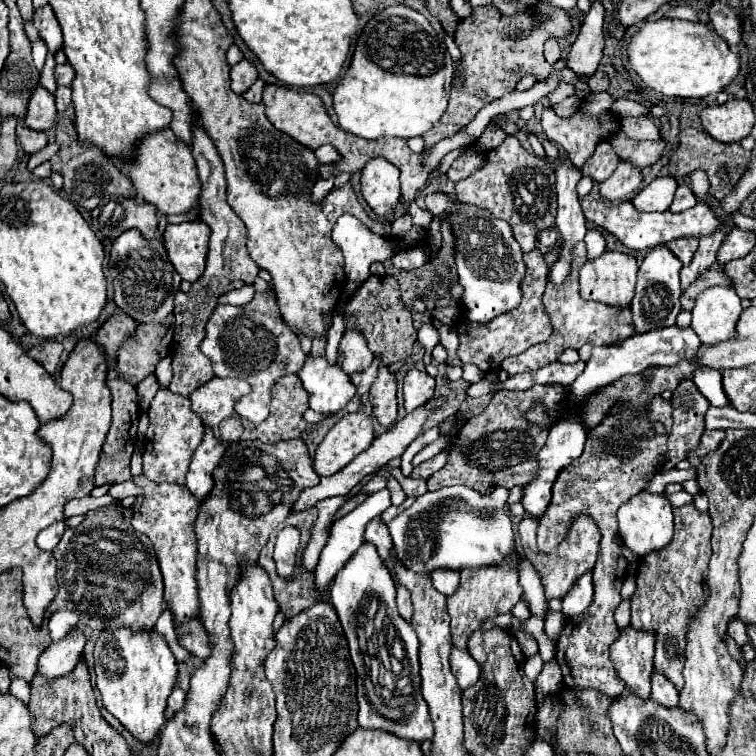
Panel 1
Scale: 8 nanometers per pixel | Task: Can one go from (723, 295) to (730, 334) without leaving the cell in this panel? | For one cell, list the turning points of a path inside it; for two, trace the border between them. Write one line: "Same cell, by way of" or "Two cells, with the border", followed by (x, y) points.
Same cell, by way of (718, 309)

